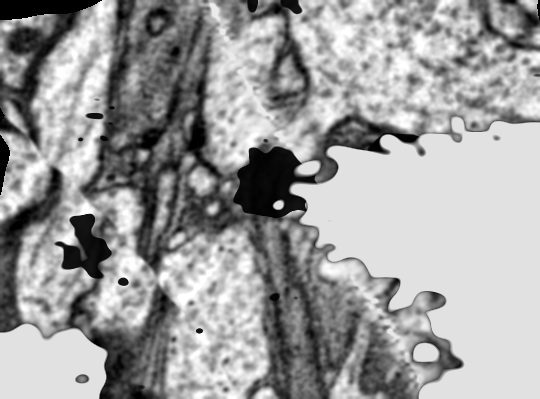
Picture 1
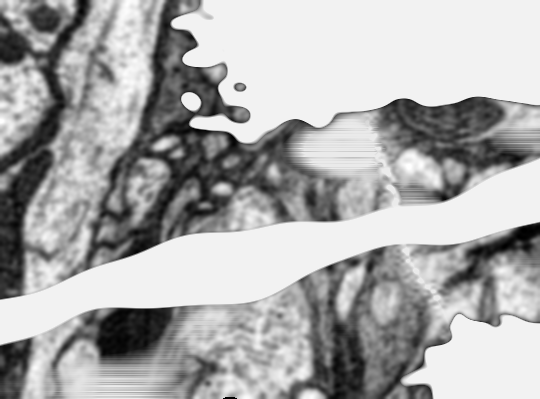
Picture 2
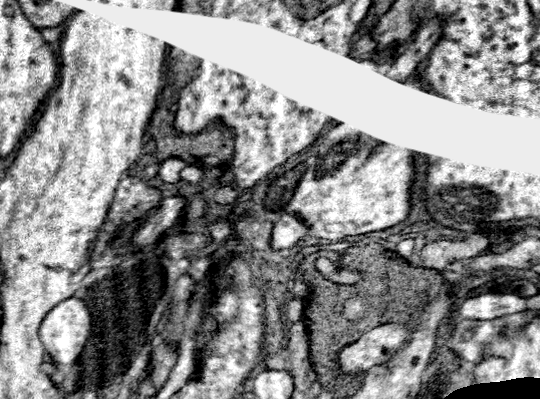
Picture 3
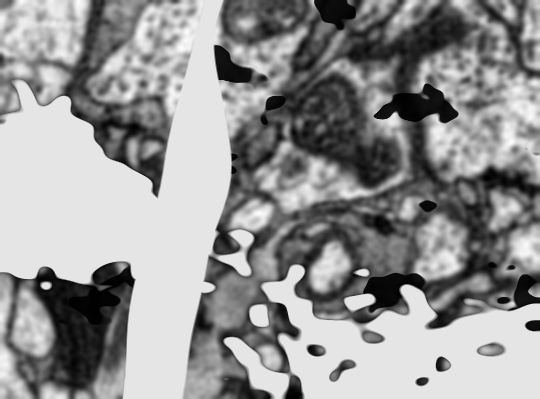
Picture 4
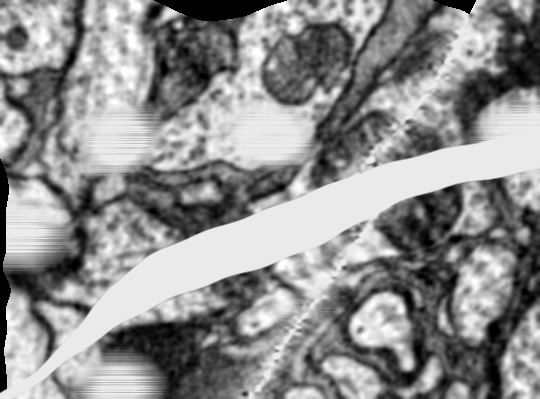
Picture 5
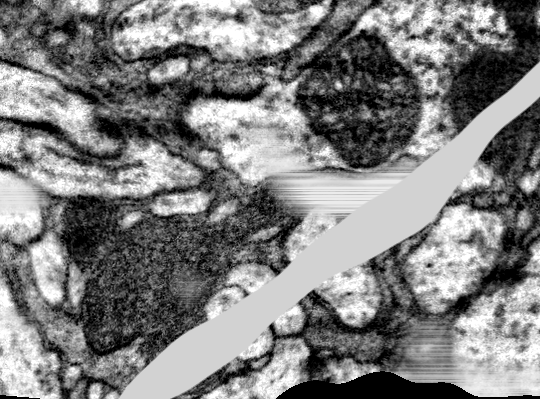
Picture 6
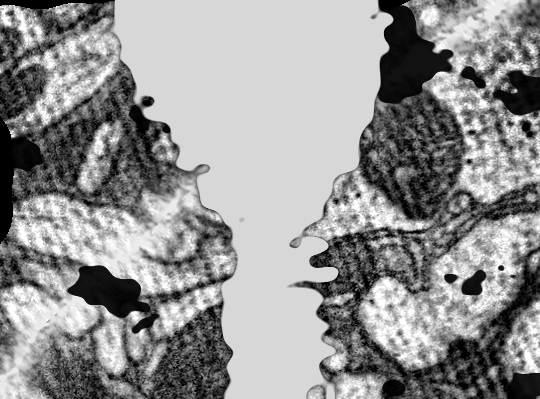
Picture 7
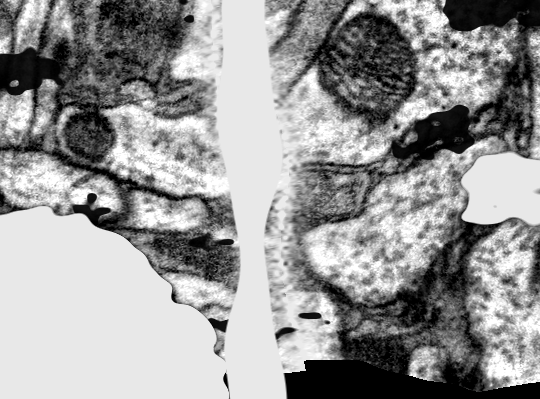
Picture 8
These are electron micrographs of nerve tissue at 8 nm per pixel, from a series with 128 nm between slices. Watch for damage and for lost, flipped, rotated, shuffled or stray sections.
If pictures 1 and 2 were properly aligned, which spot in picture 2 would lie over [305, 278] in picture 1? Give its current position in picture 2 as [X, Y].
[358, 273]

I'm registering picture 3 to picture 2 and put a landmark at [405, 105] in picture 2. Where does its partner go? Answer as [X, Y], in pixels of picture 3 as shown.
[403, 191]

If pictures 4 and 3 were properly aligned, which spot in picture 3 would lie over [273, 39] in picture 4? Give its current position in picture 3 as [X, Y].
[329, 20]

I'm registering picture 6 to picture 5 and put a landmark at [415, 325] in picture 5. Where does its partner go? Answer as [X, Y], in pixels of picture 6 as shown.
[375, 280]

